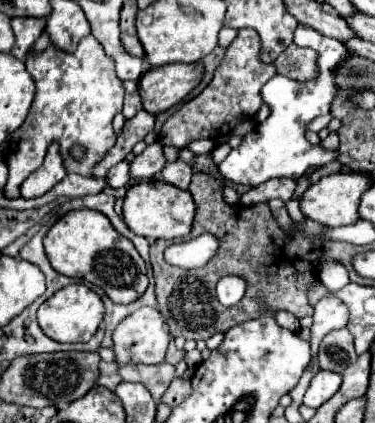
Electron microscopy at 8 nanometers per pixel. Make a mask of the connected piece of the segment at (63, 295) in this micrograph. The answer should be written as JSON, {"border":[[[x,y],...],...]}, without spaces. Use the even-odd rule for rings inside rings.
{"border":[[[69,284],[55,292],[49,300],[45,300],[37,310],[37,320],[45,336],[57,342],[87,342],[95,332],[97,326],[103,320],[103,302],[101,298],[87,288],[85,284]]]}

